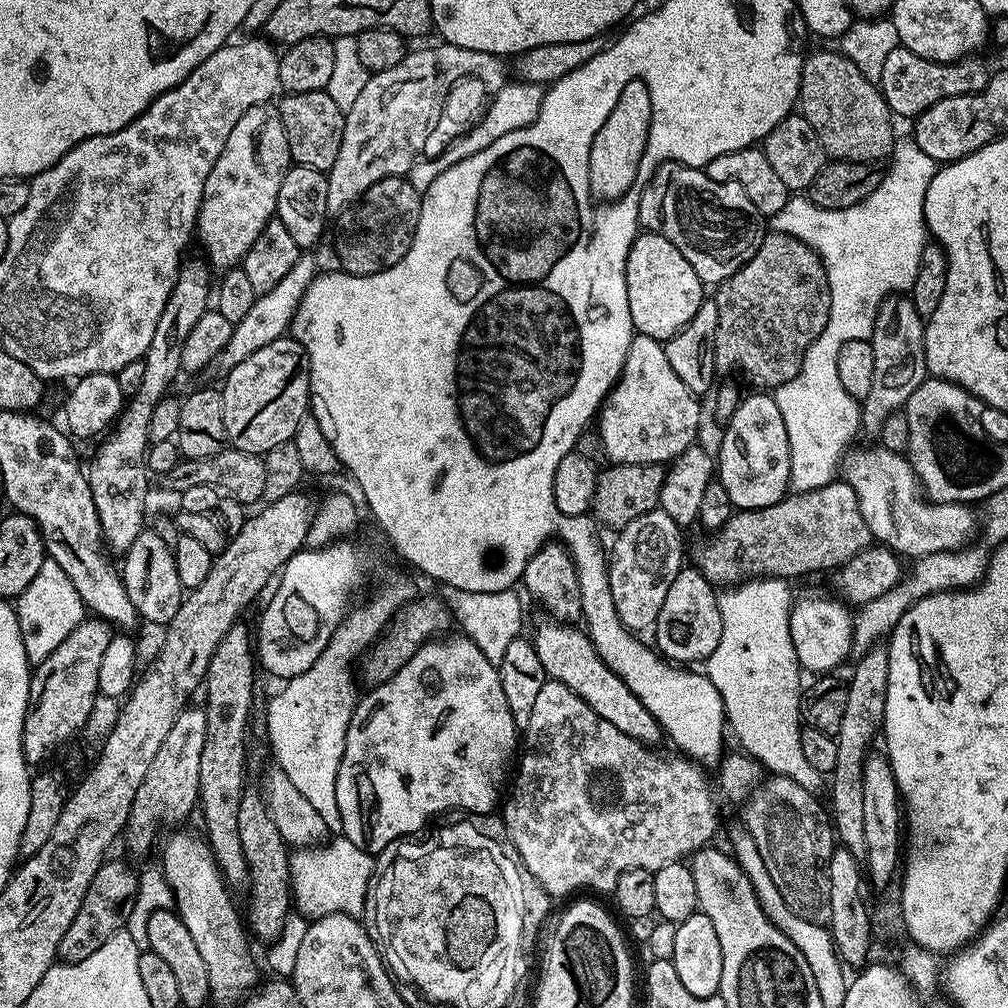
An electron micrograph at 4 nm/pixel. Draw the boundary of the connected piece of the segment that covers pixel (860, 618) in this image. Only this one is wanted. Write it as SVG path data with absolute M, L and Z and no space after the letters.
M976 546L956 549L954 552L919 557L913 564L912 576L901 580L894 590L887 591L880 598L859 607L853 619L852 642L857 649L867 650L896 627L902 614L912 603L932 592L961 591L978 584L987 571L987 557L982 556Z

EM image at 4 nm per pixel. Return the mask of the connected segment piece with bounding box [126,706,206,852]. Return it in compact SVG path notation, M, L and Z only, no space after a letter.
M189 706L178 714L174 727L158 754L154 754L154 762L150 762L150 770L142 778L142 786L138 786L136 797L132 803L132 815L128 818L126 837L128 844L136 852L144 852L152 844L156 836L156 827L164 820L174 816L188 816L197 807L200 799L200 779L198 770L202 767L202 745L206 742L206 714L203 707Z

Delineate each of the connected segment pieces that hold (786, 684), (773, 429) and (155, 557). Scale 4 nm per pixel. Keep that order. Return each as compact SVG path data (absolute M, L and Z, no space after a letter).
M761 577L749 579L750 582L743 581L738 585L729 587L732 588L725 593L722 592L719 595L719 613L722 615L722 635L718 640L718 645L714 648L714 653L708 656L708 659L704 662L704 673L708 680L714 683L714 688L718 690L718 694L723 702L723 708L725 713L725 721L732 730L735 736L738 738L740 744L739 747L749 756L755 760L759 760L761 765L768 769L775 775L788 776L794 782L798 782L800 786L807 793L818 796L821 795L821 791L826 788L825 775L816 770L814 766L810 765L806 757L803 755L802 742L801 742L801 730L804 727L802 717L802 707L804 704L804 697L802 698L802 678L804 678L800 663L797 660L797 651L794 650L793 635L790 634L789 614L791 612L791 605L794 600L793 592L790 592L788 586L789 581L781 577Z
M756 390L753 396L745 395L737 404L734 414L727 417L724 437L720 440L718 452L718 479L720 485L730 494L733 509L757 512L759 508L772 508L789 495L790 485L790 438L786 434L786 422L778 411L775 395L764 390Z
M145 530L134 538L128 551L123 553L124 568L122 564L122 575L126 594L130 602L134 602L134 610L141 621L149 620L152 624L166 626L178 614L178 606L182 599L182 589L178 570L174 566L172 549L168 547L155 530Z

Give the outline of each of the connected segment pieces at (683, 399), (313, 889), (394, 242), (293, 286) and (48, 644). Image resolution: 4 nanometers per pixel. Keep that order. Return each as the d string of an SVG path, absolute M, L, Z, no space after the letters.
M633 335L620 376L598 413L598 431L612 464L663 464L697 443L701 401L674 374L663 343Z
M343 838L331 840L323 845L324 852L300 846L291 853L288 875L295 911L297 908L307 918L329 916L331 912L360 918L366 906L367 883L370 882L374 863L373 853Z
M382 176L374 186L370 186L360 199L347 205L335 217L336 256L340 259L339 267L351 276L369 276L392 268L410 250L414 230L420 217L422 196L411 182L402 176Z
M301 253L294 266L282 281L278 282L274 288L268 292L257 295L254 305L250 306L249 313L242 318L242 321L233 325L230 341L215 355L211 363L208 364L207 373L223 378L228 376L234 366L245 361L255 350L260 350L262 346L269 345L270 342L281 339L291 327L296 315L296 308L301 302L306 290L316 279L320 266L316 262L315 253Z
M44 559L38 574L34 574L34 582L26 586L26 590L15 601L16 617L22 634L25 654L28 656L29 665L35 666L42 663L86 618L86 609L78 590L74 590L74 582L66 578L62 566L58 562Z

